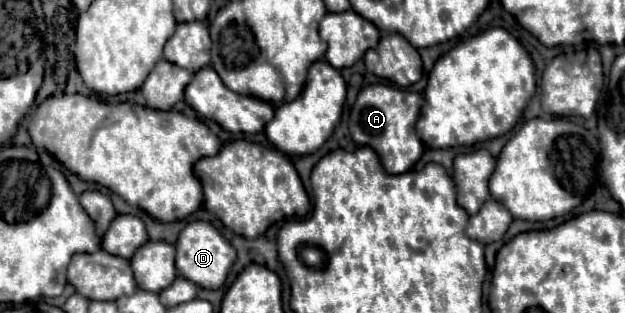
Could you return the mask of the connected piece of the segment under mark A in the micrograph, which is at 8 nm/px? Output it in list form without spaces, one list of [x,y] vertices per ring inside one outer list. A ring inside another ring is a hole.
[[[371,84],[359,92],[351,108],[349,114],[351,138],[359,146],[373,148],[379,154],[379,160],[387,174],[409,172],[409,168],[415,166],[415,162],[423,154],[423,144],[415,134],[415,122],[421,106],[423,106],[423,98],[415,92],[385,84]]]

